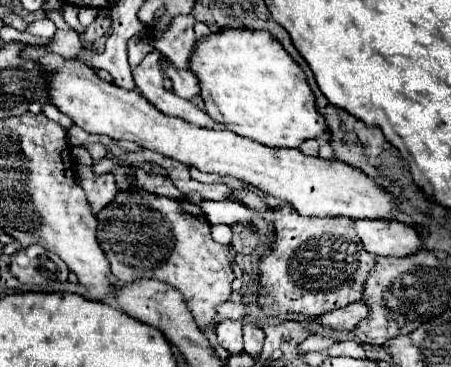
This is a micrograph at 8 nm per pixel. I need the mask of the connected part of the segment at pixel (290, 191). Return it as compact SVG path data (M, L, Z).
M24 46L22 56L30 58L30 62L38 62L42 70L50 74L48 78L48 94L50 104L54 104L62 114L70 116L76 126L80 126L88 134L104 134L114 140L130 140L142 148L160 152L164 156L170 156L186 166L194 166L200 172L218 174L218 176L232 176L246 184L256 186L258 190L276 196L296 208L302 216L346 216L346 218L396 218L396 202L390 194L386 194L374 180L370 180L364 172L354 170L352 166L338 162L338 160L322 160L316 156L306 156L296 148L270 148L262 146L250 138L238 136L226 128L200 128L194 126L182 118L166 116L160 110L156 110L146 98L142 98L138 92L128 92L118 88L116 84L104 82L90 66L86 66L80 60L66 60L58 54L50 54L44 46Z

